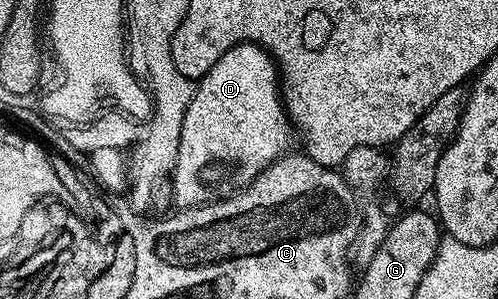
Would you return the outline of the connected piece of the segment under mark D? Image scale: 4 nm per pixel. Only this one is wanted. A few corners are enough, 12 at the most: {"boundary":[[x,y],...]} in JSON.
{"boundary":[[239,43],[195,83],[169,176],[179,209],[292,150],[275,60]]}

